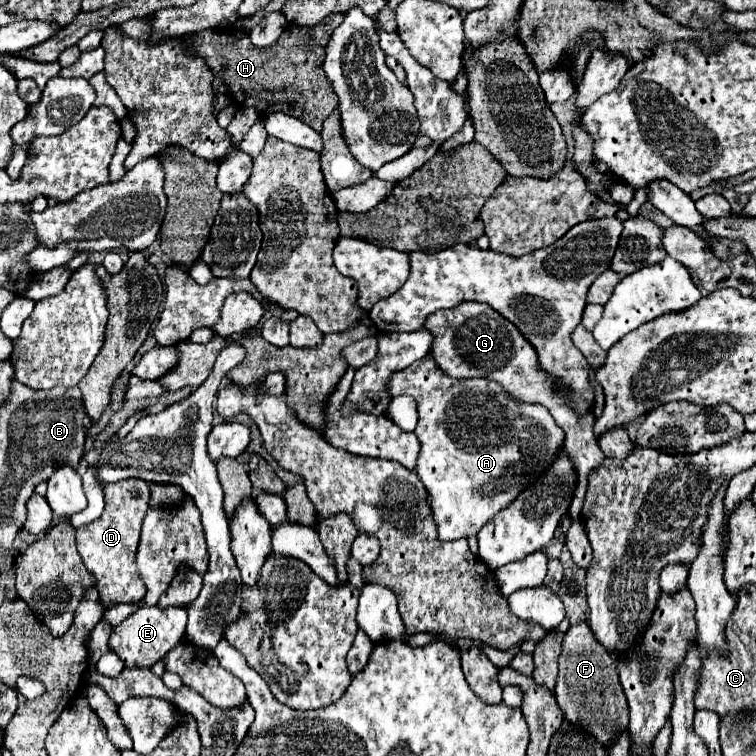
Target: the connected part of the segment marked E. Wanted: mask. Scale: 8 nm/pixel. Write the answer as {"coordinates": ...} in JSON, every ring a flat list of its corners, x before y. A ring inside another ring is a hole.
{"coordinates":[[141,605,137,613,129,615,121,625,113,627,113,633,109,637,109,650,119,656,125,667,133,667,133,665,151,667,181,641,181,635,185,635,185,625,187,625,185,609,179,607,159,609,159,607]]}

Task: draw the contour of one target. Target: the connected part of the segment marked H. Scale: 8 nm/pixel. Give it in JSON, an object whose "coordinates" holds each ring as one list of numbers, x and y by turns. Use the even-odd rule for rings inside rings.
{"coordinates":[[335,13,325,17,325,21,321,21,315,29,303,29,291,23,279,41,265,49,255,47,247,33,235,37,235,27,205,29,201,33,185,35,183,41,187,45,187,53,203,57,211,73,223,79,237,107,253,107,261,119,265,119,269,113,283,111,321,131,323,119,337,107,337,97,323,71,323,61,331,33,341,25,341,21,343,15]]}

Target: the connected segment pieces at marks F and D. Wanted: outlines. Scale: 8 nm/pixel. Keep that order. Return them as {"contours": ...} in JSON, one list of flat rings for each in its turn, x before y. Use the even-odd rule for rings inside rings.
{"contours":[[[585,619,571,625,563,637,555,697,563,709,565,719,573,725,587,729,603,745,609,745,613,733,621,727,627,727,629,723,627,699,623,687,619,685,615,661,611,653,595,639]],[[125,479,105,487,105,511,103,515,77,529,77,551,95,577,99,601,103,609,111,609,119,603,141,603,145,597,145,583,135,567,135,553,139,545,139,531,149,509,151,485,143,479]]]}

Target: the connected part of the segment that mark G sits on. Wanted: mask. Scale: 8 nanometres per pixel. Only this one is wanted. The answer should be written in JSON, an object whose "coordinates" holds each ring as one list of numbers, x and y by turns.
{"coordinates":[[459,303,457,307,439,309,431,313,425,319,423,327,433,335,431,357,435,359,439,369,443,369,445,375,455,377,455,379,471,379,471,377,493,379,513,397,519,397,521,401,527,401,527,403,541,403,551,411,557,425,567,435,565,449,569,451,571,461,575,461,577,491,575,491,571,509,575,509,579,516,583,505,583,493,587,487,587,475,595,465,599,465,599,461,605,459,593,435,595,417,591,413,577,417,575,411,571,411,563,403,563,397,557,385,551,381,551,377,547,377,547,373,543,373,537,367,535,349,531,349,531,345,521,335,521,331,503,315,499,315,493,307,485,303]]}

